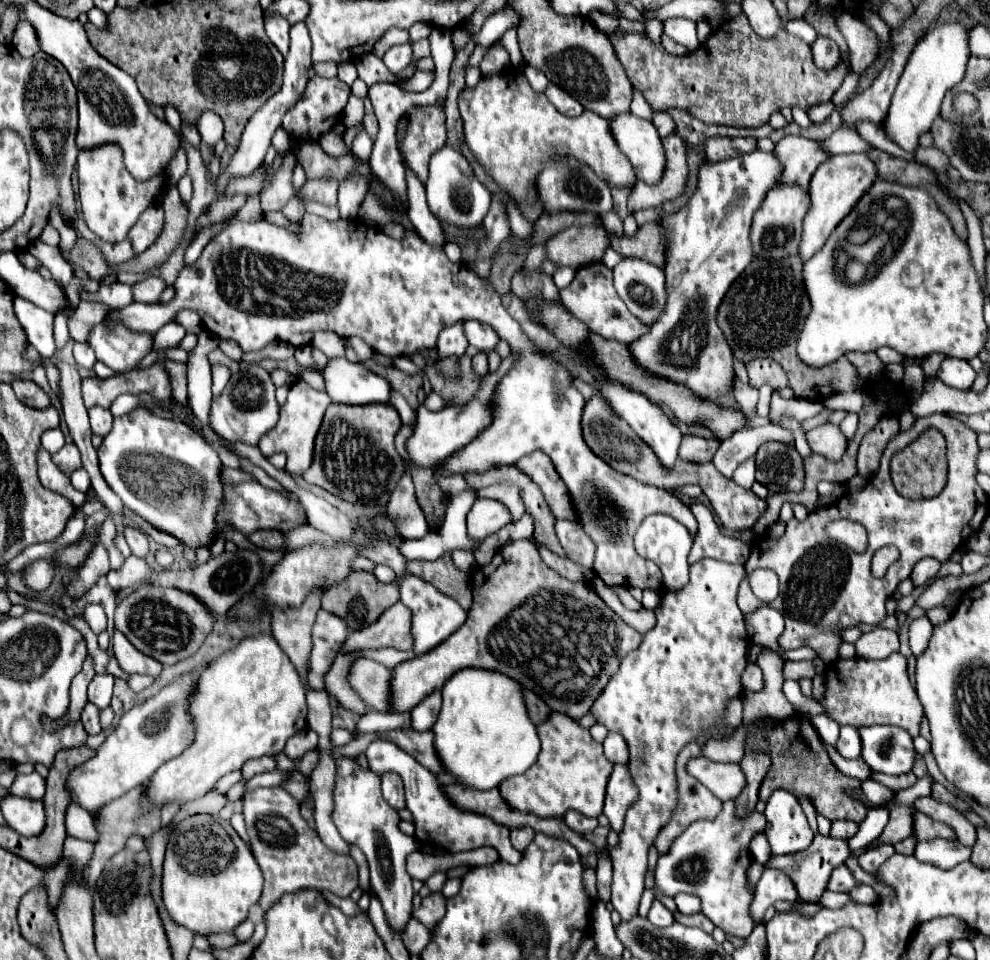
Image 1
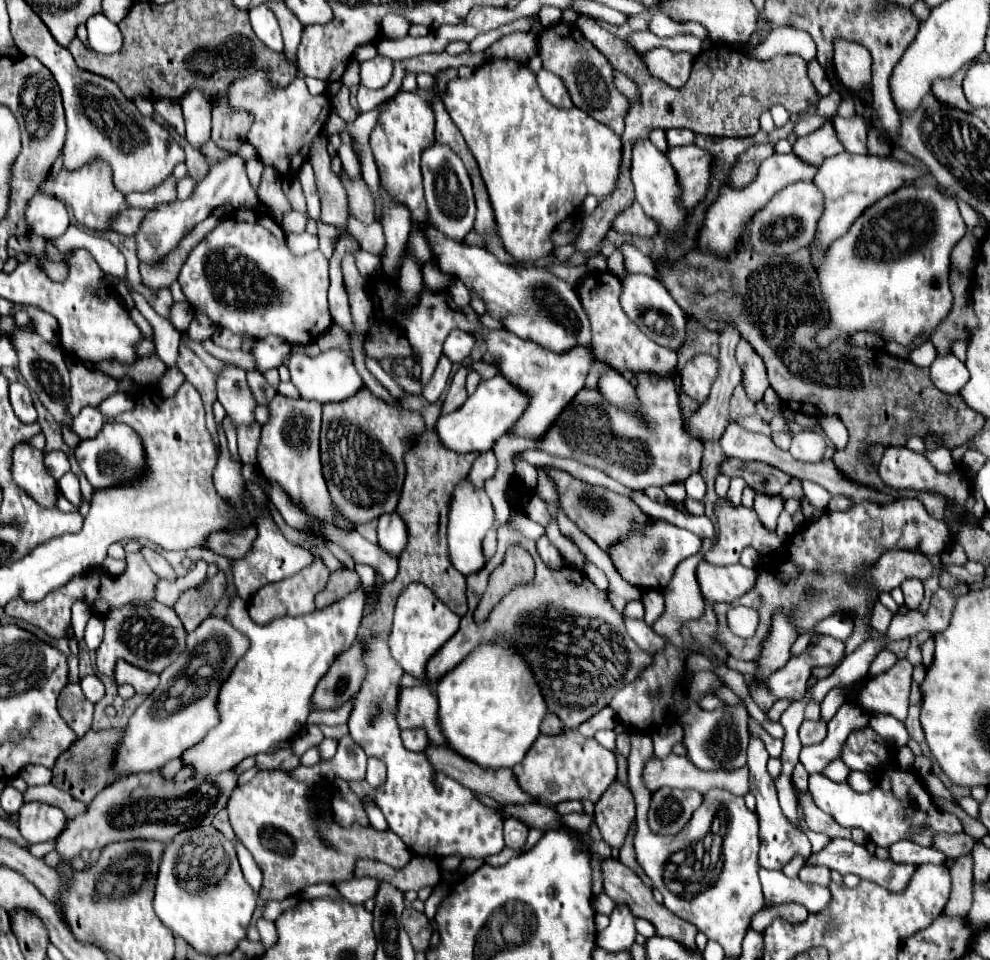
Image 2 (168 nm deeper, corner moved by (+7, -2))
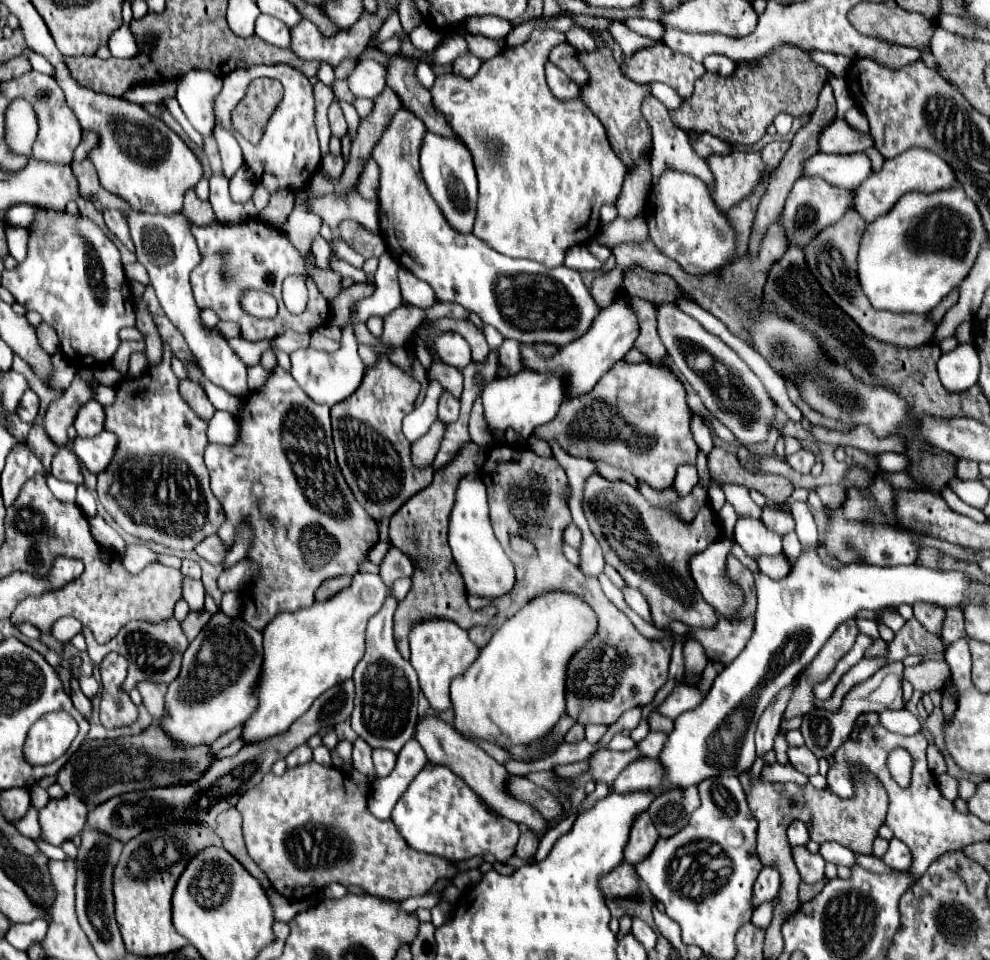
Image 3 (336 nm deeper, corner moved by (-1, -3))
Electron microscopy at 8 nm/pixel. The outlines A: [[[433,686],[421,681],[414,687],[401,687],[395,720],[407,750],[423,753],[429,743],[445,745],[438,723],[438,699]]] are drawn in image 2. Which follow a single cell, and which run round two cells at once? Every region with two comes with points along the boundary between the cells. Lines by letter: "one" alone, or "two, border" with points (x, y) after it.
A: two, border (401, 730), (420, 728), (427, 735), (429, 742)

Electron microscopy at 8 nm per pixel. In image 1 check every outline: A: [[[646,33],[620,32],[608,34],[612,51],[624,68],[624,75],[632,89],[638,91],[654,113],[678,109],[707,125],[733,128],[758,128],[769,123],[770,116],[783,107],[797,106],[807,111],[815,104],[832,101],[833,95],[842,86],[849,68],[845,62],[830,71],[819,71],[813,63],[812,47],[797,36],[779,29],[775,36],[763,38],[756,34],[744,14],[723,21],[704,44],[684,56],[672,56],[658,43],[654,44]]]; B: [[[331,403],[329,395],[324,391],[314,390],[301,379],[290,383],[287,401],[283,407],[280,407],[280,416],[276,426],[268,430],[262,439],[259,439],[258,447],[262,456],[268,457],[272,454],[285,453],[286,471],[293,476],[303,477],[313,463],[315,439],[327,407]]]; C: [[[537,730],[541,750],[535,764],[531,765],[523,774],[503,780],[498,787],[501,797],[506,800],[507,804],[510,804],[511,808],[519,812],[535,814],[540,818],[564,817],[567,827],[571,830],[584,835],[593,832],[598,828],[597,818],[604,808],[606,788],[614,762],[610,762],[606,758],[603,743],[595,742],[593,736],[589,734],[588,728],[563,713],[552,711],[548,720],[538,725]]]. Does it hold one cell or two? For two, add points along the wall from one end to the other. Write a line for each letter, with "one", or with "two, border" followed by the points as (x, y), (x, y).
A: one
B: one
C: two, border (564, 816), (569, 809), (574, 809), (596, 818)

